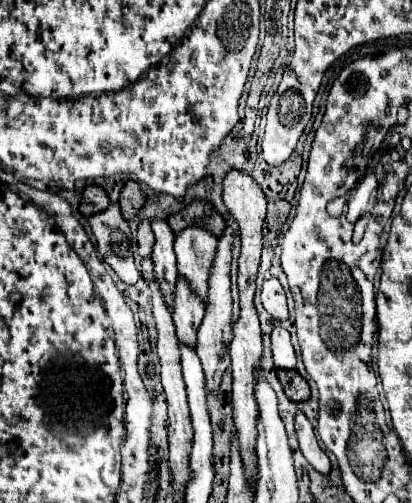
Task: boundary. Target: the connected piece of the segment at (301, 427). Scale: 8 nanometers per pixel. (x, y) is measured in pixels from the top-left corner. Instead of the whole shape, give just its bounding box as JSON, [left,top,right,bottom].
[295,413,331,475]

